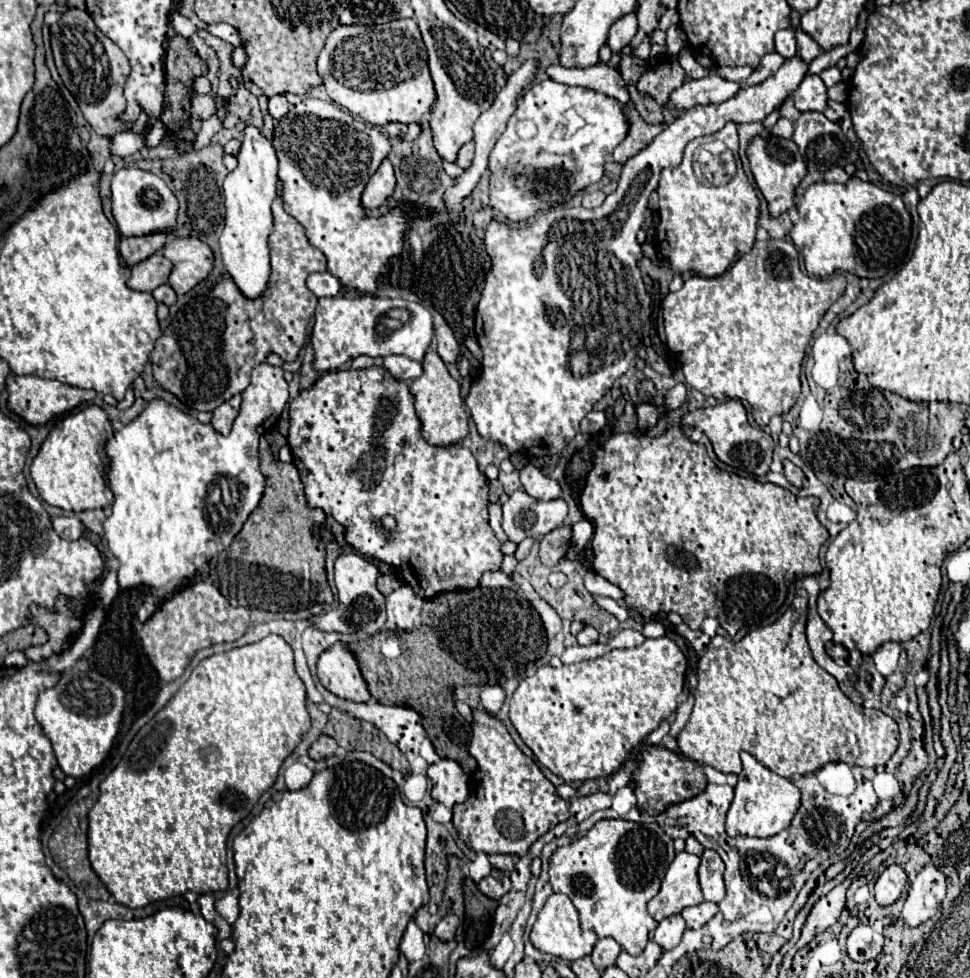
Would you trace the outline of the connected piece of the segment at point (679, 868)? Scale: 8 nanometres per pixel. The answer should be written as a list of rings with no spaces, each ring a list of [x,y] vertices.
[[[686,851],[676,853],[676,859],[670,863],[658,895],[648,903],[648,913],[656,921],[678,915],[684,907],[700,905],[704,901],[698,883],[698,865],[698,855]]]

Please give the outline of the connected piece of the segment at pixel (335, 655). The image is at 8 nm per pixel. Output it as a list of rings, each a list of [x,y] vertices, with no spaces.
[[[336,641],[328,651],[320,655],[318,677],[322,685],[338,697],[360,703],[370,699],[370,691],[360,673],[356,655],[348,649],[346,643]]]

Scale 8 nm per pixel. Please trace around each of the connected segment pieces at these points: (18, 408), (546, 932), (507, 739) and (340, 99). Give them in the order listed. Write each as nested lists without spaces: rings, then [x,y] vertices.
[[[10,375],[6,379],[6,391],[8,391],[8,409],[16,413],[18,417],[22,417],[28,425],[36,425],[36,427],[46,425],[52,417],[72,411],[74,407],[78,407],[82,401],[88,399],[86,389],[64,385],[60,381],[46,381],[46,379],[32,377],[32,375],[26,375],[26,377]]]
[[[552,893],[548,897],[548,901],[544,903],[542,911],[538,913],[538,919],[530,933],[530,941],[538,951],[550,953],[550,955],[566,959],[566,961],[576,961],[576,959],[592,953],[598,937],[592,931],[580,929],[580,915],[578,915],[576,907],[572,905],[572,901],[564,893]]]
[[[474,711],[474,729],[472,729],[472,743],[470,743],[470,755],[478,761],[478,769],[474,773],[474,781],[472,781],[472,795],[474,799],[470,799],[468,803],[472,805],[456,805],[452,809],[454,813],[454,827],[460,835],[460,839],[474,851],[484,851],[488,855],[492,853],[508,853],[508,855],[518,855],[524,857],[530,849],[530,845],[542,837],[548,829],[552,829],[554,825],[568,821],[570,813],[568,813],[568,803],[556,793],[556,787],[544,777],[544,773],[540,771],[540,767],[534,763],[532,757],[526,757],[518,745],[514,743],[514,739],[510,737],[508,729],[504,727],[504,723],[500,719],[496,719],[494,715],[486,713],[486,711]]]
[[[398,19],[386,25],[372,25],[372,27],[338,25],[330,33],[318,57],[318,75],[324,79],[326,91],[334,103],[346,107],[352,115],[360,115],[364,121],[372,125],[384,127],[390,121],[406,125],[420,123],[432,111],[432,105],[436,101],[434,83],[428,73],[428,55],[416,19]]]

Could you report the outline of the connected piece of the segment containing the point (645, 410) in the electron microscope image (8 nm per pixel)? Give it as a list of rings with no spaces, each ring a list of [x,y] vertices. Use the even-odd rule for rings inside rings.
[[[640,403],[636,407],[638,413],[638,429],[640,431],[650,431],[658,423],[658,411],[652,403]]]

